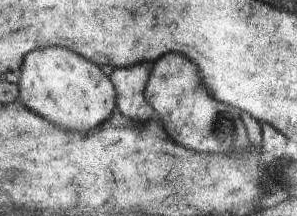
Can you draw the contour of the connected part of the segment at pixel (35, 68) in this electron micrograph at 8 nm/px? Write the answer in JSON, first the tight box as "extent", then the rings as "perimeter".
{"extent":[19,47,117,133],"perimeter":[[[61,47],[31,53],[23,65],[19,87],[21,101],[31,111],[69,131],[89,133],[91,129],[103,125],[117,107],[115,85],[103,69],[79,53]]]}

